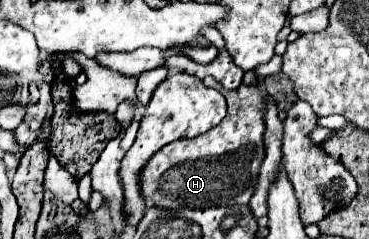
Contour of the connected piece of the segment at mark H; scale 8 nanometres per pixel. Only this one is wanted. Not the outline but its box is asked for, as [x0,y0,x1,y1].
[139,76,267,210]

